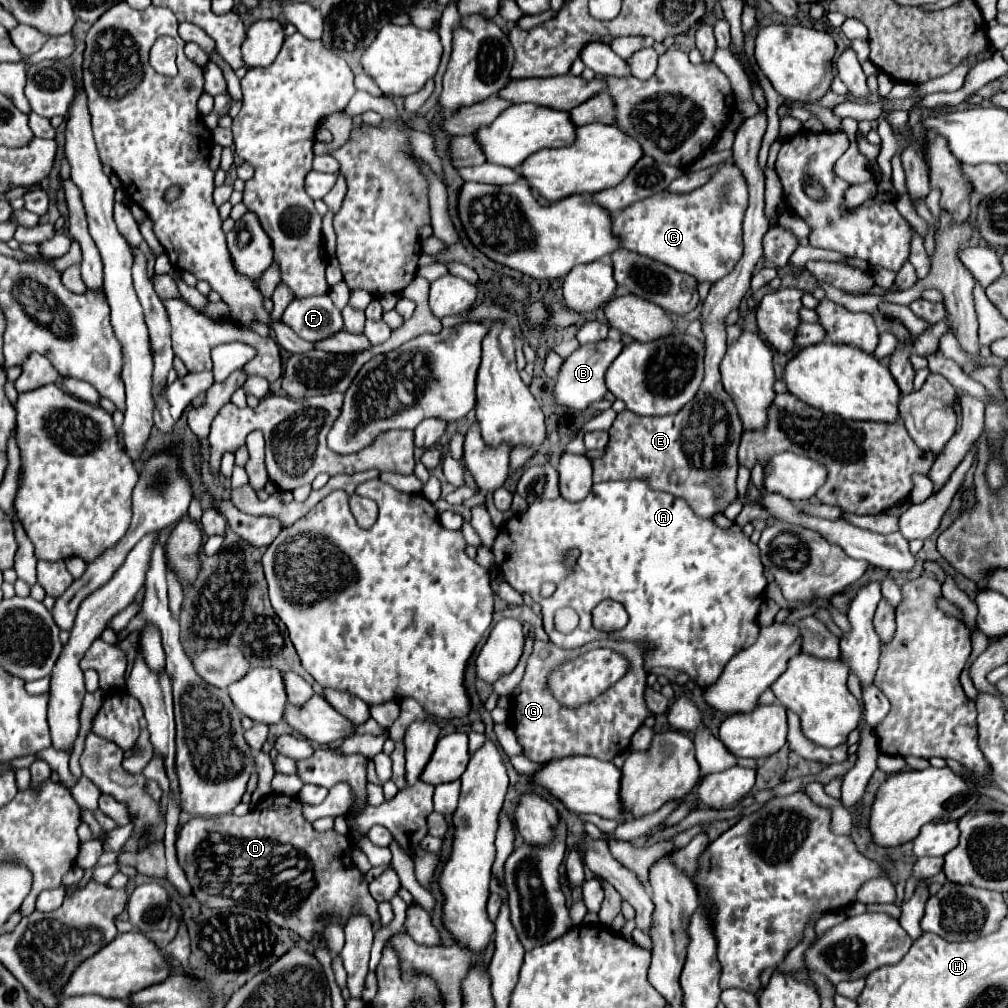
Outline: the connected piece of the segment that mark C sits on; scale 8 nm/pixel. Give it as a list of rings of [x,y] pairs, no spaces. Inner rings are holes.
[[[727,160],[717,166],[717,170],[711,174],[711,178],[703,186],[687,194],[659,192],[645,200],[633,202],[619,216],[613,218],[613,234],[621,242],[621,248],[637,252],[657,262],[665,262],[665,264],[671,262],[671,268],[693,276],[699,284],[701,282],[713,284],[725,278],[735,268],[735,264],[739,262],[743,254],[741,224],[743,224],[745,210],[747,210],[747,180],[743,172],[735,166],[735,162]]]

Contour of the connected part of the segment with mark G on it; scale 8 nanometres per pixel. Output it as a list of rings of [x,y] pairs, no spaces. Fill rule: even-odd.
[[[535,640],[533,652],[527,658],[525,676],[513,692],[513,708],[511,708],[511,726],[515,728],[517,738],[523,746],[523,754],[533,762],[547,762],[553,758],[565,758],[575,754],[587,754],[599,760],[611,760],[615,754],[627,752],[633,732],[643,724],[647,716],[651,716],[651,712],[643,702],[645,680],[647,674],[643,670],[643,646],[631,646],[629,642],[615,642],[615,640],[595,640],[577,650],[563,650],[553,642]],[[593,648],[611,648],[623,654],[625,660],[629,662],[627,674],[587,706],[567,710],[555,704],[555,700],[545,690],[545,678],[549,670],[559,662],[571,660]]]

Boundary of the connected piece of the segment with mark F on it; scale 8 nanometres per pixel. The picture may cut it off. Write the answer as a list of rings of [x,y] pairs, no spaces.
[[[327,294],[293,300],[283,314],[283,322],[297,336],[313,344],[343,330],[341,310],[335,308]]]

